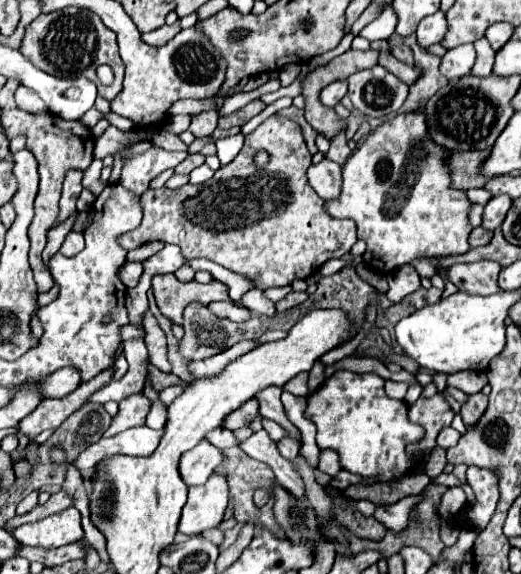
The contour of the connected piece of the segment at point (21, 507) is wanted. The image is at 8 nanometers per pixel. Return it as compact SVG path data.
M30 492L30 494L18 504L16 514L26 514L26 512L30 512L36 504L38 504L38 492Z

